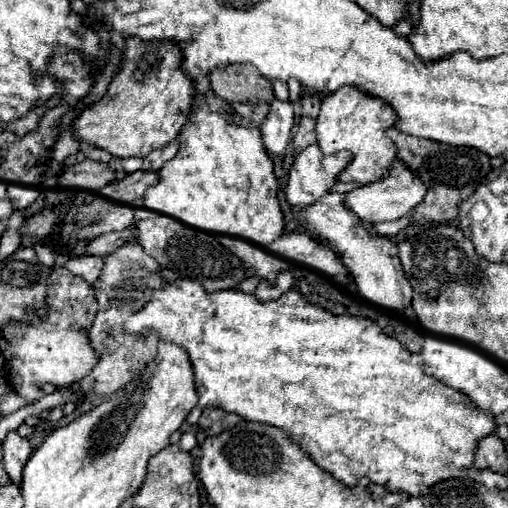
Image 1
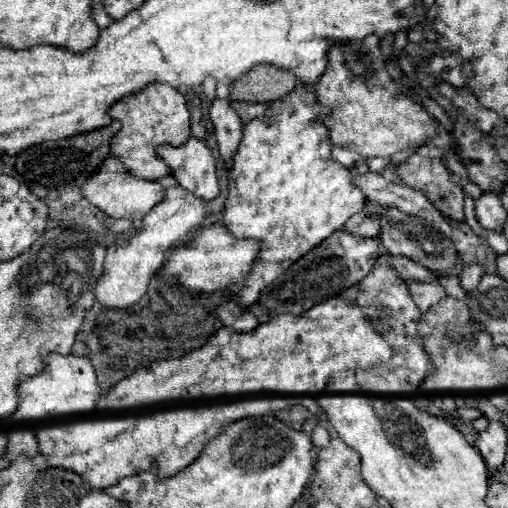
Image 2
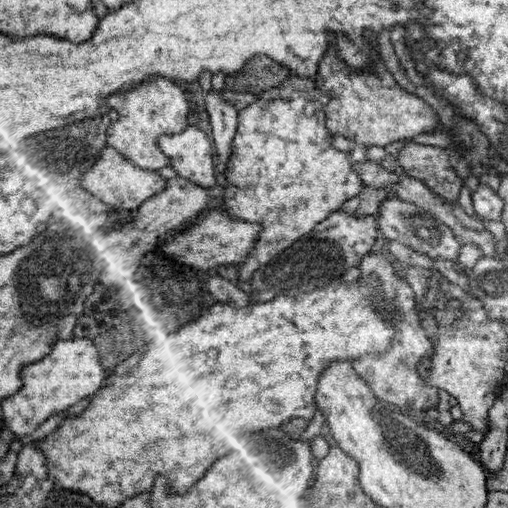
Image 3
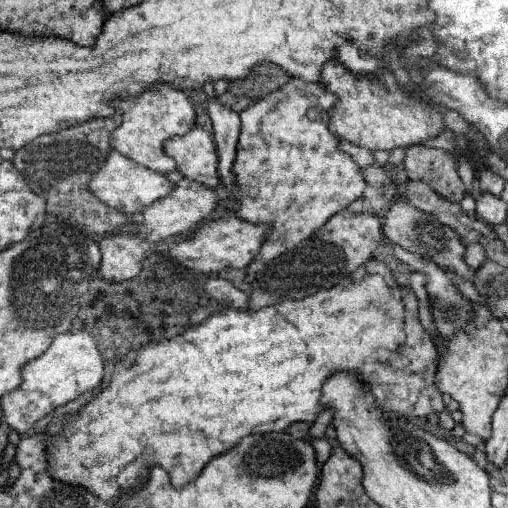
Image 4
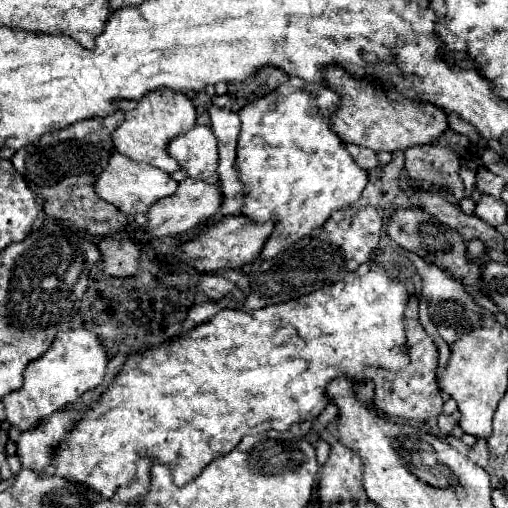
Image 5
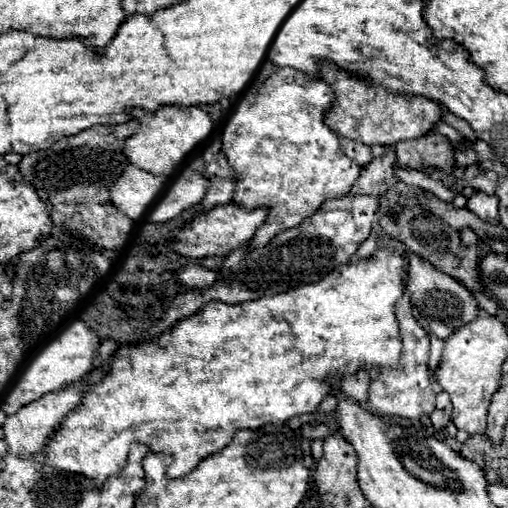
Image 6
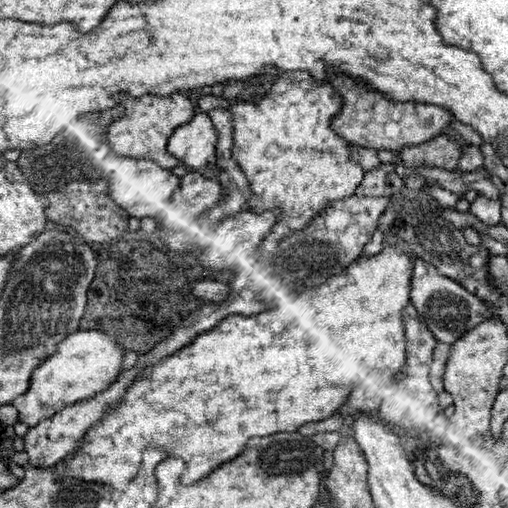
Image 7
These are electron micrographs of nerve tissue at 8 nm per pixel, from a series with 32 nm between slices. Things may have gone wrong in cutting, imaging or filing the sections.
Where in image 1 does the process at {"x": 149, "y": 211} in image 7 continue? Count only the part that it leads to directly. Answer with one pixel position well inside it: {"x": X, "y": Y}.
{"x": 392, "y": 197}

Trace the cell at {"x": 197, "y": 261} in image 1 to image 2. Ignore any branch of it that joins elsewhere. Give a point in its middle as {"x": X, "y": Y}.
{"x": 344, "y": 259}

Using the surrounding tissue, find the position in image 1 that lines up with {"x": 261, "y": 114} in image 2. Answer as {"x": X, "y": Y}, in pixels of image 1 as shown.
{"x": 244, "y": 116}

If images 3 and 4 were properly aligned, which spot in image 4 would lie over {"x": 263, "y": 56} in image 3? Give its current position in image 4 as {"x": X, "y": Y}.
{"x": 266, "y": 60}

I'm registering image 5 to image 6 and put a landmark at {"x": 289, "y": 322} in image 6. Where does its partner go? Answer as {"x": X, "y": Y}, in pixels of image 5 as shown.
{"x": 297, "y": 329}

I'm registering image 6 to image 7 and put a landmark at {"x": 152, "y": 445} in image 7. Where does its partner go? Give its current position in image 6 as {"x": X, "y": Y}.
{"x": 138, "y": 434}

